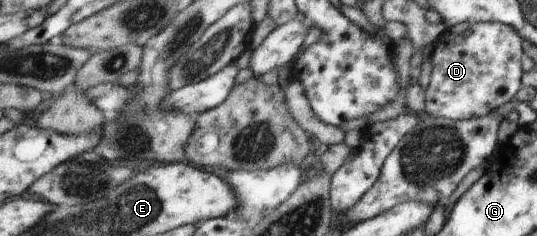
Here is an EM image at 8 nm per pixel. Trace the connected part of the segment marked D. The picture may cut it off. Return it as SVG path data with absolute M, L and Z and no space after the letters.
M486 21L446 28L431 48L431 79L424 91L424 113L451 121L488 115L520 91L521 54L521 40L511 26Z

